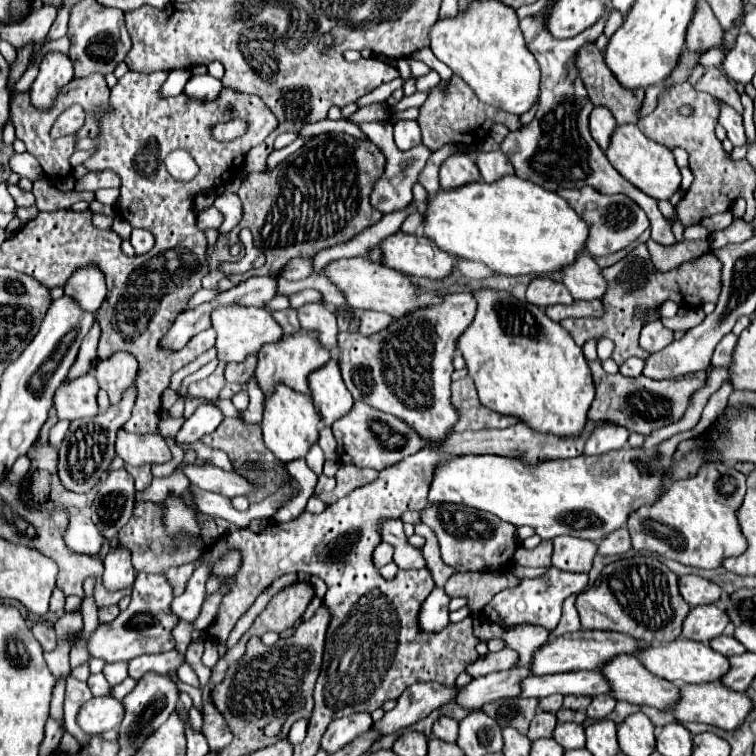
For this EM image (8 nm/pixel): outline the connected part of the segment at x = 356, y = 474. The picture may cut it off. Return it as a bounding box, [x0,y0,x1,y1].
[314,465,378,505]

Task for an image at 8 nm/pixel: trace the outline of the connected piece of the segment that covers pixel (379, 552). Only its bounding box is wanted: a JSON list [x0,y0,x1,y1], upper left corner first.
[374,541,394,568]

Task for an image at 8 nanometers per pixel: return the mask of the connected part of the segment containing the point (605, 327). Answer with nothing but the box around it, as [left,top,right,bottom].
[560,243,722,365]

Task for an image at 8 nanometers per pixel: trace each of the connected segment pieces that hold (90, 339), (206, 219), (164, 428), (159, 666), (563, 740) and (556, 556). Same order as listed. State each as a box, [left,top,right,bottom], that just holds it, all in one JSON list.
[[68,319,100,377],[198,207,224,229],[158,417,184,437],[128,651,180,679],[554,723,586,749],[552,537,598,573]]

